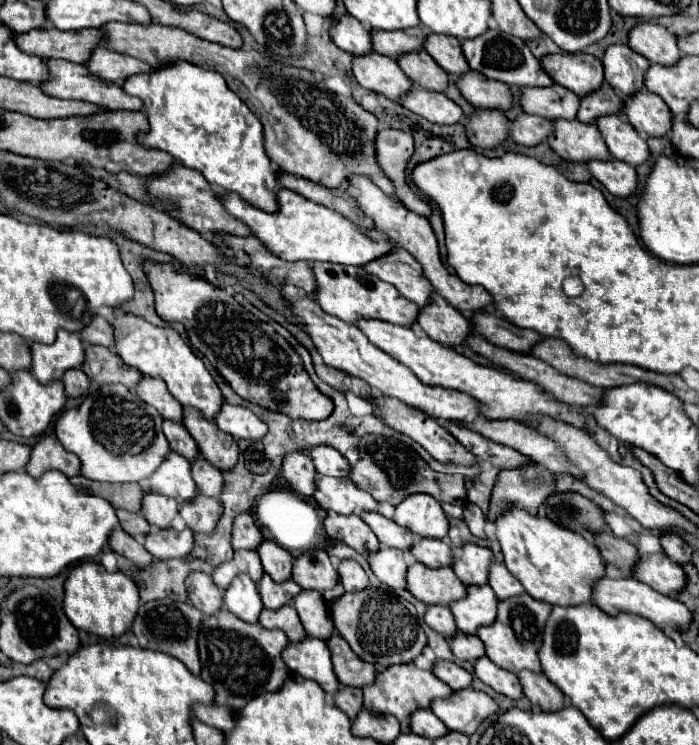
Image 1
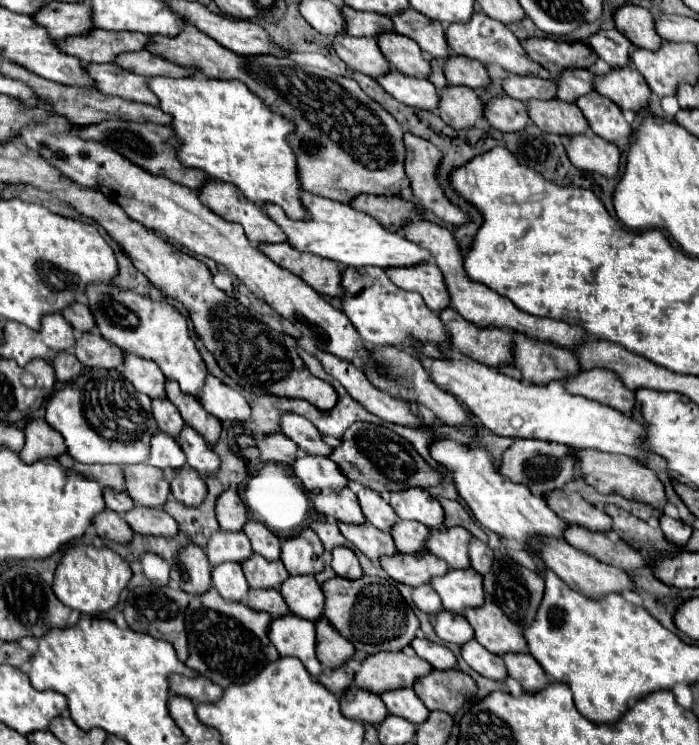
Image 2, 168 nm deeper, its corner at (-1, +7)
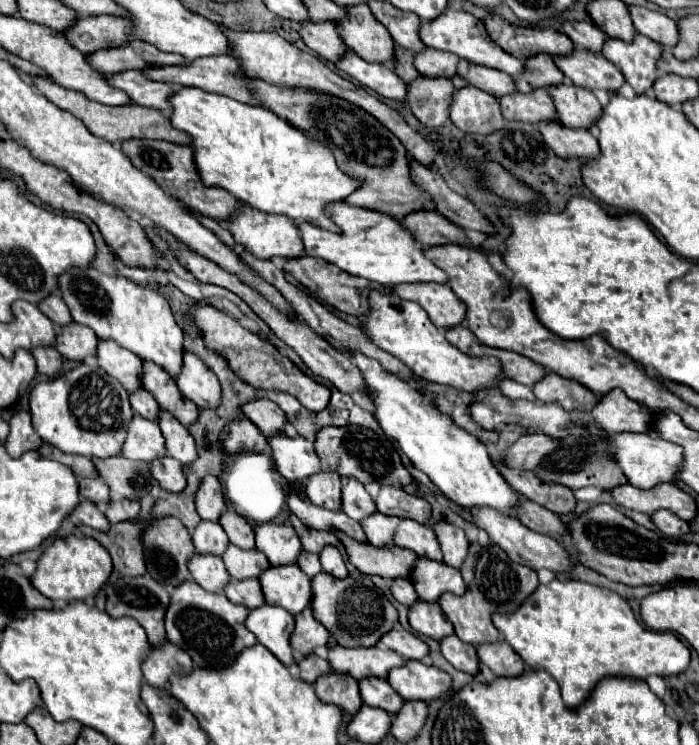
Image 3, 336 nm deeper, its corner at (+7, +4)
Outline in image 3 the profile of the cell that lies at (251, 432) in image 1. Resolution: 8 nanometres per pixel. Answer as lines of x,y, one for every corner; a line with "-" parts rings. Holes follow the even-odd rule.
184,352
182,370
174,380
178,390
198,408
216,408
220,404
220,382
196,354

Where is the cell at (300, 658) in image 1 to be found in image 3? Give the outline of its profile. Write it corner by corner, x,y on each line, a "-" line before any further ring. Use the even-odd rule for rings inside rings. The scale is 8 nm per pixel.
262,604
254,610
248,610
248,618
244,626
258,638
260,644
264,644
282,664
286,666
296,666
296,660
292,656
290,648
290,634
294,626
294,616
280,608
280,606
270,606

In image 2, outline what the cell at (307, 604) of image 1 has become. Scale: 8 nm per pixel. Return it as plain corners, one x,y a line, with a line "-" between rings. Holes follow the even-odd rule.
288,577
280,593
294,615
308,621
318,621
324,613
324,593
314,577

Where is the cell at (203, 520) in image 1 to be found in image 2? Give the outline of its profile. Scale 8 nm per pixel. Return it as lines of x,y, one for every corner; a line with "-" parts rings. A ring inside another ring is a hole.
182,467
174,475
174,479
170,483
170,491
186,507
202,505
206,495
208,495
206,481
196,471
192,471
192,467

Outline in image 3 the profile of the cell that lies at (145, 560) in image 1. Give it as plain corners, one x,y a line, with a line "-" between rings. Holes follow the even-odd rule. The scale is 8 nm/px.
80,502
70,514
68,514
68,518
78,526
78,524
86,524
86,526
92,526
92,528
96,528
96,530
102,530
102,532
106,532
108,530
108,526
110,526
110,522
106,520
106,516
102,514
102,510
98,510
98,506
96,504
92,504
92,502

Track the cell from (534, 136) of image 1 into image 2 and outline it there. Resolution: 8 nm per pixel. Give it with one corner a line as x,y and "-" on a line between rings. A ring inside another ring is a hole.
506,95
494,97
490,103
486,103
484,117
498,131
522,131
530,123
526,105

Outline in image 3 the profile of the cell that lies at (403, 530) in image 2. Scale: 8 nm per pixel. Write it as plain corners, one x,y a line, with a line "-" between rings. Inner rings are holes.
374,512
372,516
364,518
360,524
362,524
362,530
370,544
384,546
384,544
392,542
392,530
396,530
396,526
400,524
400,518

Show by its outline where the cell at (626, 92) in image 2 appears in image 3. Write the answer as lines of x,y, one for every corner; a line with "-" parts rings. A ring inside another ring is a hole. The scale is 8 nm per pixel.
574,50
568,56
552,56
552,60
572,84
582,88
602,88
612,94
624,84
620,70
602,54
594,54
590,50

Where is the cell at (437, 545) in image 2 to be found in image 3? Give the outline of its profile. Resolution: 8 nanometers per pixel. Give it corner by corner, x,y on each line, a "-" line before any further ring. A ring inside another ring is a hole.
404,518
400,522
400,526
396,528
392,542
396,546
414,550
418,556
426,556
430,560
442,560
440,544
436,542
436,536
432,534
432,528
428,528
420,522

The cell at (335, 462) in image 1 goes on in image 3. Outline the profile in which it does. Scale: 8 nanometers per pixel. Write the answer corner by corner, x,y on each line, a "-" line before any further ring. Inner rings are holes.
254,398
254,400
246,402
246,404
242,404
240,410
248,420
252,420
260,428
260,432
264,436
284,432
284,422
286,422
284,412
272,400

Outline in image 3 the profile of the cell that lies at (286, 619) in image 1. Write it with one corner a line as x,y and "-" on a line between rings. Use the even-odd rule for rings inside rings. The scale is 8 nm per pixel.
246,578
246,580
230,580
224,588
224,594
246,608
264,604
264,594
260,594
260,582
256,578

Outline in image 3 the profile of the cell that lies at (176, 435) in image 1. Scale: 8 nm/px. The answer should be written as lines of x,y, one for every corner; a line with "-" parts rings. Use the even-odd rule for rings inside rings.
144,388
130,392
130,406
136,414
140,414
144,418
152,418
152,420
156,420
156,410
160,410
158,402

